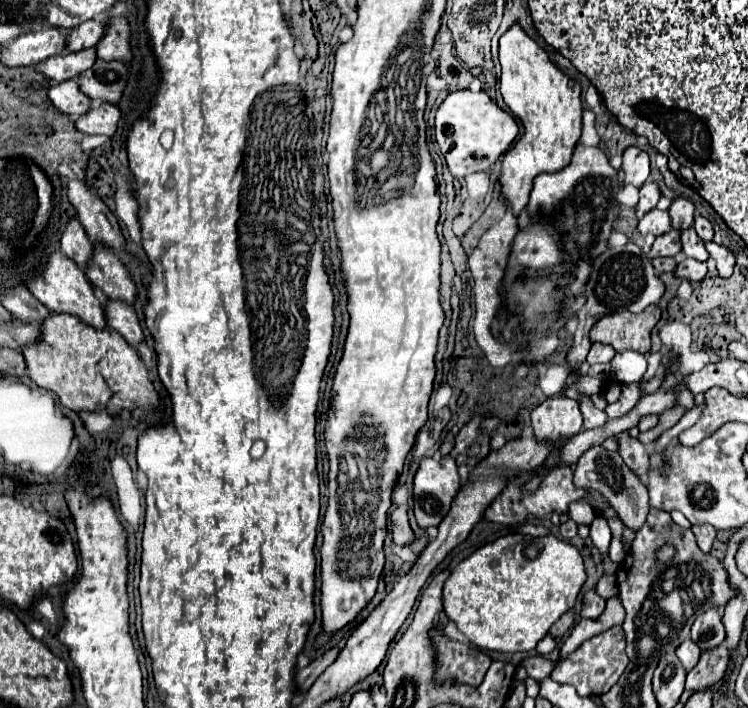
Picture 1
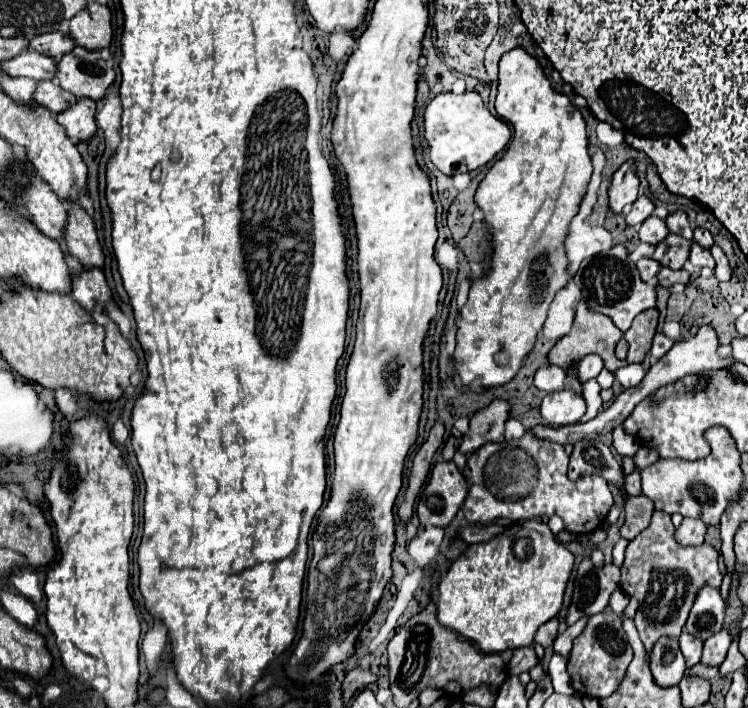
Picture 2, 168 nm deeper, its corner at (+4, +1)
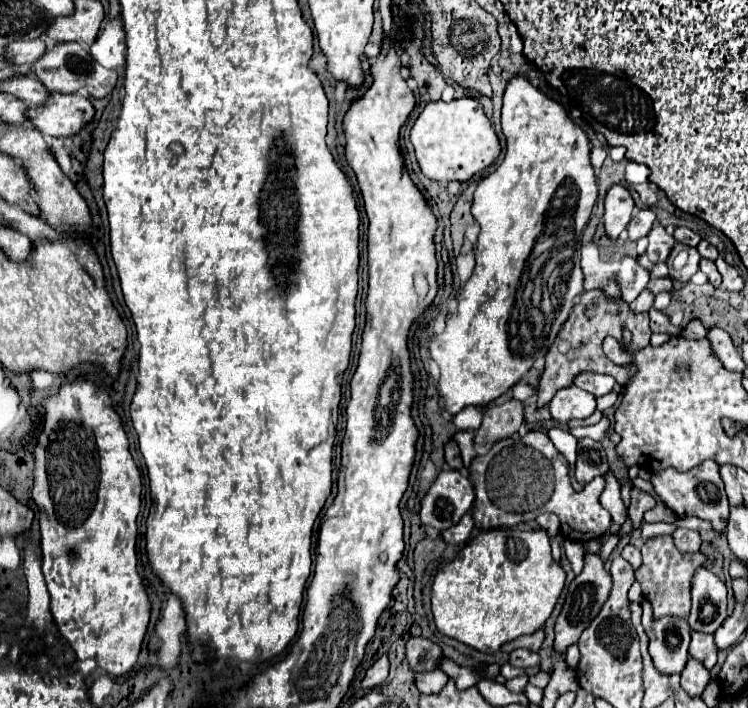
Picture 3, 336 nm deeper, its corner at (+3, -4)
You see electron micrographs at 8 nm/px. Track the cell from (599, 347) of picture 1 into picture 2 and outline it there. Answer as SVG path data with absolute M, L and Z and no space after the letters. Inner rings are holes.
M587 354L583 356L583 360L579 362L579 378L581 380L589 380L595 378L601 370L603 370L603 360L597 354Z

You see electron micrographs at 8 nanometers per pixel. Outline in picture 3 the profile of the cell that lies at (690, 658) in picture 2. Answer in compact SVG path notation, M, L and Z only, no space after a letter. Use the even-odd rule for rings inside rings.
M692 631L692 643L690 643L690 657L702 661L702 665L706 669L712 669L716 665L716 643L714 637L708 633L700 633L700 631Z

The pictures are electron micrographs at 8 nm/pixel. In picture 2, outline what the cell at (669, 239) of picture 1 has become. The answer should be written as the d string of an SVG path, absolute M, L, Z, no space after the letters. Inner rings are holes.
M669 234L661 244L655 246L655 254L653 258L659 260L663 266L679 270L683 268L685 260L687 260L687 252L689 252L691 242L685 240L679 234Z

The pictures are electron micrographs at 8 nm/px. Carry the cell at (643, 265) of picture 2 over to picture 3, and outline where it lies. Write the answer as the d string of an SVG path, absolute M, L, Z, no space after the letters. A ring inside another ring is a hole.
M634 257L622 259L622 267L616 273L616 285L626 303L630 303L636 295L640 295L642 289L646 289L648 281L650 281L650 273Z

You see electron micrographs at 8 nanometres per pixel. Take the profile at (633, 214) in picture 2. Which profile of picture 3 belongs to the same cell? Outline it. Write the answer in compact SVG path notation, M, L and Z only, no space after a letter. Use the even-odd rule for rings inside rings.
M638 209L628 225L628 235L632 241L638 241L640 237L646 237L656 221L656 213L652 209Z

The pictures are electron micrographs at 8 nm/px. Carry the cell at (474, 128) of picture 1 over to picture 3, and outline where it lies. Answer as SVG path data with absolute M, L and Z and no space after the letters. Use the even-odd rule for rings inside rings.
M472 97L452 99L450 103L428 103L410 129L410 143L414 145L420 171L434 181L468 181L474 173L492 165L500 155L494 127L484 115L480 101Z

